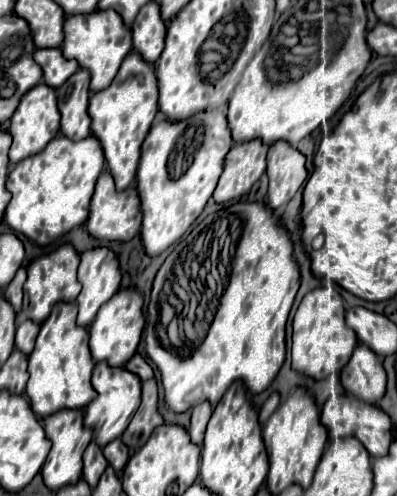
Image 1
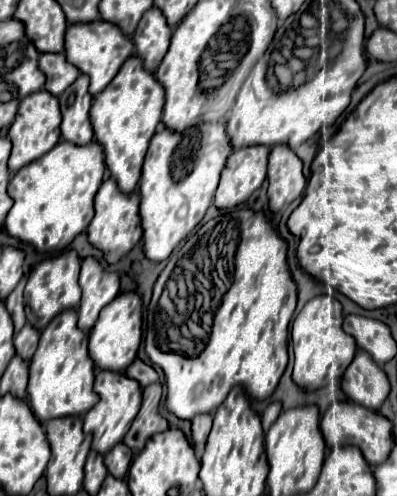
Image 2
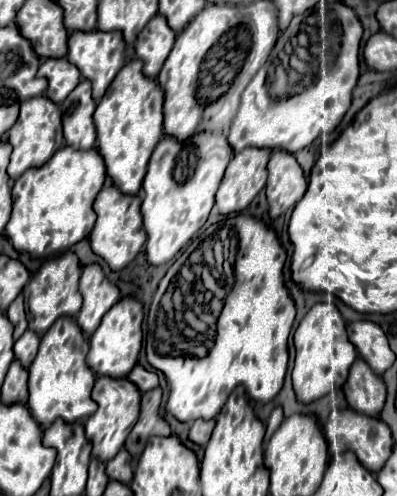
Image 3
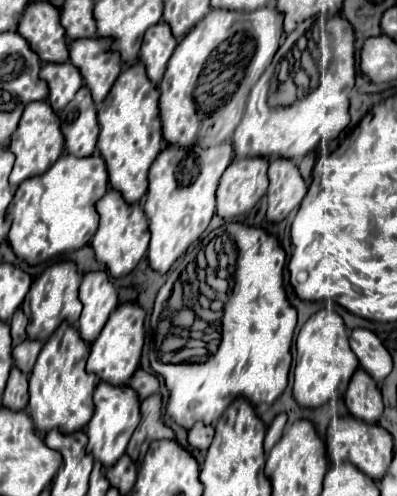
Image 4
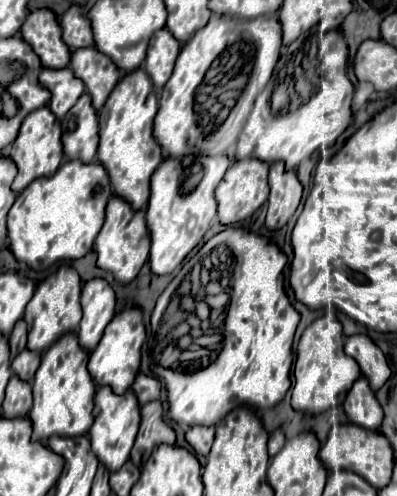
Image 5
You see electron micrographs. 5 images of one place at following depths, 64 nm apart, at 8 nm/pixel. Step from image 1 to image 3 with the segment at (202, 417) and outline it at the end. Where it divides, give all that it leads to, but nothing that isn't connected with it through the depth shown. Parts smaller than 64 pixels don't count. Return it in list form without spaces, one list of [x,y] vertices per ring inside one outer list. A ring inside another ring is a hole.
[[[196,420],[192,426],[190,426],[190,434],[188,438],[198,444],[198,446],[206,446],[210,436],[212,436],[212,430],[214,430],[214,420]]]

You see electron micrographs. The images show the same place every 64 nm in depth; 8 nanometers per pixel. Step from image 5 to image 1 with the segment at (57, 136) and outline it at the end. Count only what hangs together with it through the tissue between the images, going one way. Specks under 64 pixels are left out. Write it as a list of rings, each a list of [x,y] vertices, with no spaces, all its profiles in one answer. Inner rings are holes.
[[[38,84],[22,96],[20,106],[16,108],[10,120],[10,134],[14,140],[10,148],[10,164],[16,166],[20,160],[34,156],[36,152],[42,152],[46,144],[58,136],[58,132],[60,132],[60,112],[56,92],[52,88],[46,88],[46,84]]]

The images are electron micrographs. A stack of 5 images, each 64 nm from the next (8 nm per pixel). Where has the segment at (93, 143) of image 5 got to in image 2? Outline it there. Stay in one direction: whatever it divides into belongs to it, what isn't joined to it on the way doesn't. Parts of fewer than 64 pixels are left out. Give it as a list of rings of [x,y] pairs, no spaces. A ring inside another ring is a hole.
[[[80,74],[78,80],[58,98],[62,110],[62,138],[76,146],[90,144],[94,138],[92,122],[90,122],[90,106],[92,96],[88,92],[90,78]]]

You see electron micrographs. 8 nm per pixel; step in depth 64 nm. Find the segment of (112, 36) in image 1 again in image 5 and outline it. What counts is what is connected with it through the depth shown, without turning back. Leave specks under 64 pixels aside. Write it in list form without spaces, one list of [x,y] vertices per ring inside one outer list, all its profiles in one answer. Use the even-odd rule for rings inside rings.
[[[80,48],[72,52],[70,68],[74,76],[86,84],[86,92],[92,98],[92,106],[100,110],[120,80],[118,66],[108,58],[102,56],[96,48]]]

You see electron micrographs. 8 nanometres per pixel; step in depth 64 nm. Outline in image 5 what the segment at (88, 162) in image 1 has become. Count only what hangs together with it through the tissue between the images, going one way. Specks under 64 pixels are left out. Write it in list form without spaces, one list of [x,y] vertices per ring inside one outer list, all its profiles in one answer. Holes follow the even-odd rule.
[[[66,162],[56,174],[34,180],[14,202],[8,216],[8,240],[16,260],[48,270],[62,260],[84,258],[104,224],[104,210],[114,196],[102,164]]]

